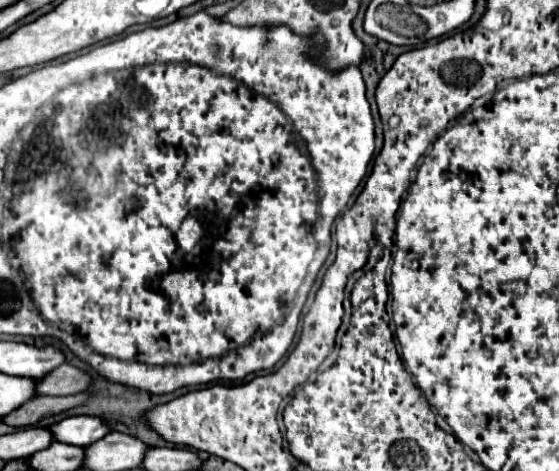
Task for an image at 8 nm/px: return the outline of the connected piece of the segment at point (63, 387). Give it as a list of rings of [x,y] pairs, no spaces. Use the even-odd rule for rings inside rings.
[[[62,364],[38,382],[42,396],[70,396],[84,392],[92,386],[92,376],[72,364]]]

